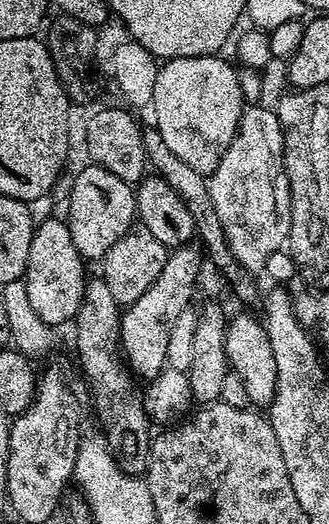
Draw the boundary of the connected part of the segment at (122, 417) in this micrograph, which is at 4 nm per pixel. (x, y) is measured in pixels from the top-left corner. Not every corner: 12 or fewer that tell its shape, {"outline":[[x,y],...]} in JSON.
{"outline":[[90,277],[77,358],[104,441],[144,475],[151,419],[121,345],[122,307]]}

